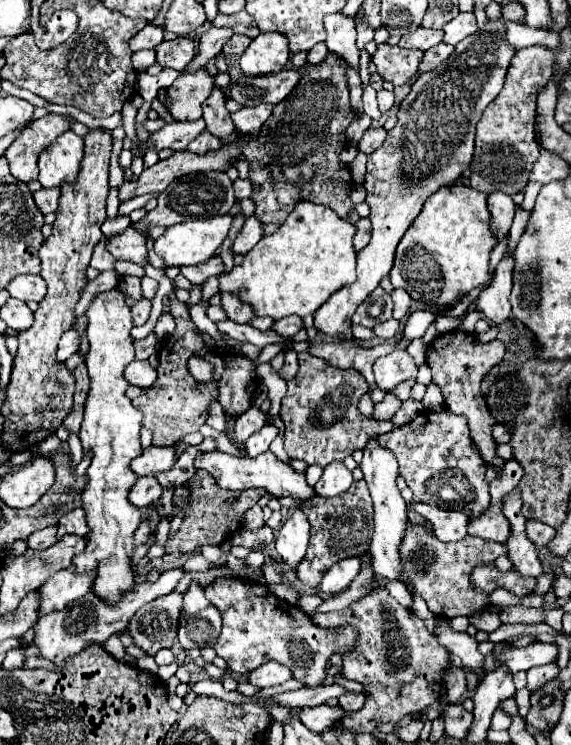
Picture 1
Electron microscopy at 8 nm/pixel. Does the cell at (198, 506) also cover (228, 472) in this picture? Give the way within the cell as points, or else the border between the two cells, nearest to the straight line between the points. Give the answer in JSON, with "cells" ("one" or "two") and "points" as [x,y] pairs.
{"cells":"two","points":[[195,471],[205,470],[207,473],[210,473],[216,484],[226,490],[242,491],[261,488],[266,489],[267,493]]}

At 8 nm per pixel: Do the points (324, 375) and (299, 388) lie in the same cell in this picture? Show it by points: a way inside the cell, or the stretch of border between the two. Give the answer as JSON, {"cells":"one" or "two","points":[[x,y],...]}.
{"cells":"one","points":[[313,390]]}

